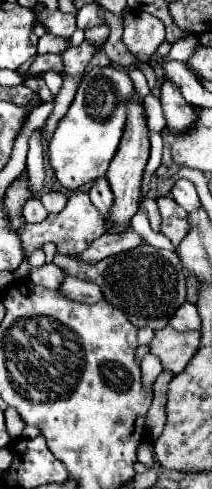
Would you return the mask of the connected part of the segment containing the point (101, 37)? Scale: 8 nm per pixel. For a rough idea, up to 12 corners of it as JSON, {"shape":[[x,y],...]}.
{"shape":[[107,23],[85,31],[89,41],[105,41],[109,37]]}

